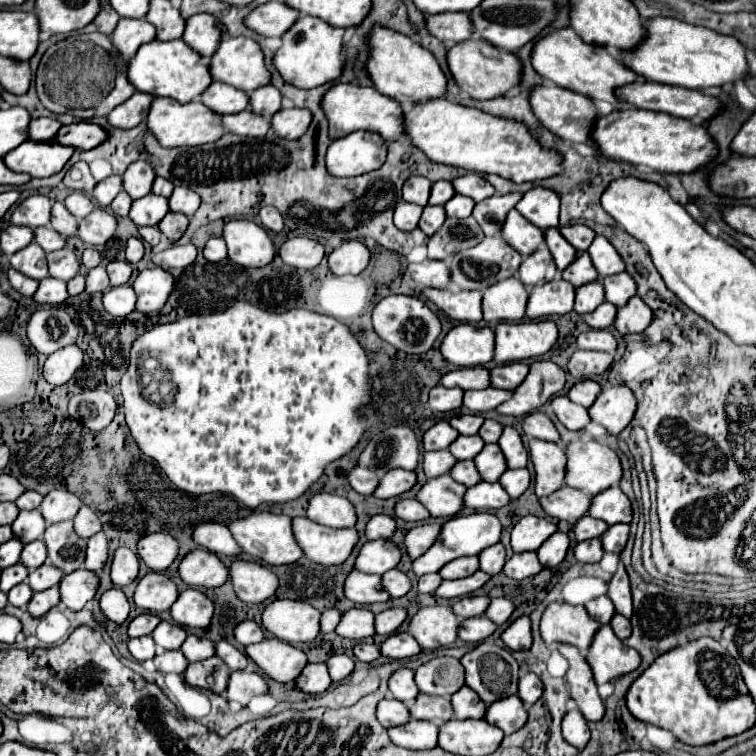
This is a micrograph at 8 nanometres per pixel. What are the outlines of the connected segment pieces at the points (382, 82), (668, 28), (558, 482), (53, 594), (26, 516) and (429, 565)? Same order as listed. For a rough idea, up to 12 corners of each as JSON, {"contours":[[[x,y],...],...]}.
{"contours":[[[375,26],[367,70],[403,108],[445,98],[447,76],[413,38]],[[675,18],[621,62],[645,80],[703,90],[751,76],[747,50]],[[529,440],[535,494],[565,484],[567,456],[559,444]],[[59,586],[33,594],[27,612],[41,618],[59,604]],[[39,510],[19,512],[13,534],[23,544],[41,538]],[[489,512],[449,518],[439,542],[413,560],[417,576],[477,556],[501,540]]]}

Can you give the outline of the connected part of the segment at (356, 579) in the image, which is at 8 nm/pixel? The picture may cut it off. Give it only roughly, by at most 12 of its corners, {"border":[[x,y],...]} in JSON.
{"border":[[353,570],[345,596],[363,606],[387,602],[381,576]]}

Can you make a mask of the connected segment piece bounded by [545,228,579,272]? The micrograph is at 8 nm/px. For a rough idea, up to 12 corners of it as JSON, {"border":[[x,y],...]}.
{"border":[[557,228],[545,230],[545,244],[551,250],[559,272],[575,258],[577,250]]}

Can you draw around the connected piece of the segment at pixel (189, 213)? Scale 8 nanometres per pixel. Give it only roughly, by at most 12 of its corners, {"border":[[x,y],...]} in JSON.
{"border":[[175,188],[169,198],[171,212],[187,218],[201,204],[199,194]]}

